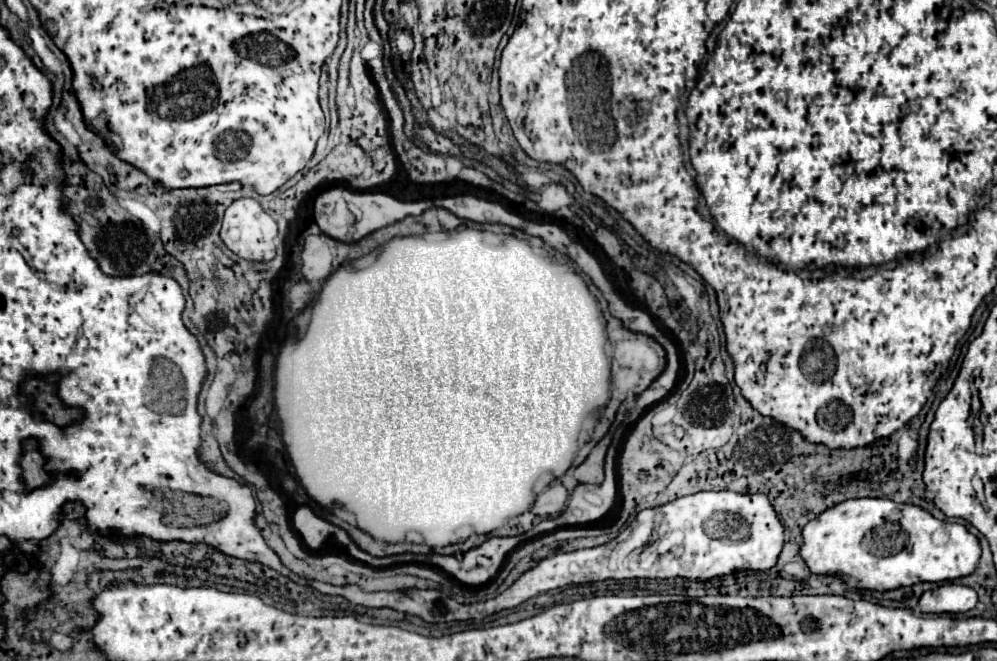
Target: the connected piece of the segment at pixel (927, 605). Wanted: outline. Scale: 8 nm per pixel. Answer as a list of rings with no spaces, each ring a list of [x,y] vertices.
[[[944,583],[920,597],[922,613],[964,613],[974,609],[978,595],[972,587]]]

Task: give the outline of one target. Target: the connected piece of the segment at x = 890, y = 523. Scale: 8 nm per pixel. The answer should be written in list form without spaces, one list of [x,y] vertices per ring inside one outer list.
[[[848,499],[848,501],[842,501],[826,511],[822,511],[816,519],[808,521],[808,525],[804,525],[802,529],[802,547],[800,547],[800,557],[806,561],[808,569],[812,573],[818,573],[818,575],[836,575],[836,577],[842,577],[846,581],[848,587],[852,589],[876,589],[876,591],[890,591],[890,589],[898,589],[898,587],[908,587],[908,585],[914,585],[914,583],[920,583],[920,581],[932,581],[932,583],[942,583],[942,581],[952,581],[952,579],[960,579],[960,577],[966,577],[970,575],[976,565],[978,565],[978,559],[980,559],[980,543],[978,539],[968,533],[968,529],[960,523],[946,523],[946,521],[938,521],[936,517],[932,517],[928,511],[916,507],[916,505],[900,505],[900,503],[894,503],[890,499]]]

